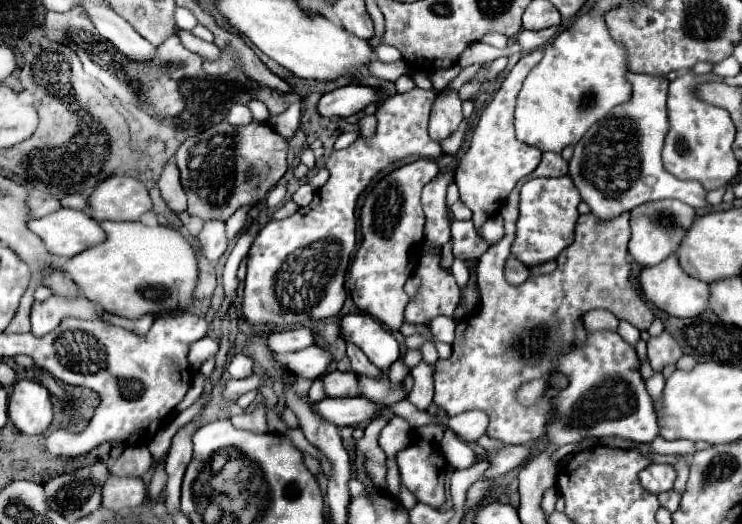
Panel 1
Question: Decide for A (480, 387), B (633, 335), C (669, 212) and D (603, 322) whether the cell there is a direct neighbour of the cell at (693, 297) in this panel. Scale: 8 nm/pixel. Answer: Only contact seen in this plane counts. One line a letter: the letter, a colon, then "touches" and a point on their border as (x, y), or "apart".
A: touches (644, 296)
B: apart
C: touches (660, 262)
D: apart

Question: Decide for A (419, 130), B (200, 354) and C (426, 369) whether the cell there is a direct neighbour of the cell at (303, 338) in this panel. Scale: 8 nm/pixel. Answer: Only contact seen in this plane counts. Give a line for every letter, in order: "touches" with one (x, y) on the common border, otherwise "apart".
A: touches (289, 326)
B: apart
C: apart

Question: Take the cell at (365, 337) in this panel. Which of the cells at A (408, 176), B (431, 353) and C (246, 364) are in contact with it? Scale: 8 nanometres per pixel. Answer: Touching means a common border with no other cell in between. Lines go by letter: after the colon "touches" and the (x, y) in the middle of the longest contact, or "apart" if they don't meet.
A: touches (376, 319)
B: apart
C: apart

